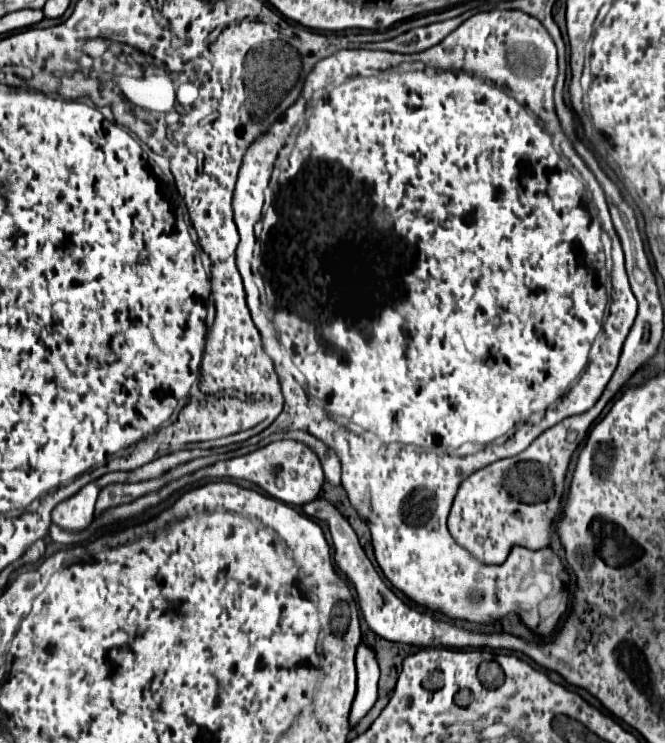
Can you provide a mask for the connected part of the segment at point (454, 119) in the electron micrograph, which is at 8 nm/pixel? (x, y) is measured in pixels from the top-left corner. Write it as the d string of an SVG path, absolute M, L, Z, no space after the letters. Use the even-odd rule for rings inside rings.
M493 9L488 12L479 12L478 15L466 19L466 21L464 21L456 31L452 31L444 41L440 41L440 45L430 47L430 49L426 49L426 51L422 51L422 53L414 53L414 55L402 55L390 51L368 51L368 49L362 48L342 49L342 51L330 55L328 59L316 63L314 71L312 71L305 80L302 93L297 99L296 105L289 107L282 118L279 119L280 121L276 121L276 123L268 129L268 133L264 133L260 139L256 139L256 141L250 145L238 173L236 191L234 191L234 201L232 201L234 223L236 223L236 227L238 227L239 236L240 233L254 233L254 225L256 225L256 221L260 219L260 211L262 211L262 203L264 203L264 189L279 188L280 186L276 197L274 197L276 223L274 223L274 227L270 227L270 231L268 231L272 243L266 243L266 245L264 245L264 251L262 251L262 244L259 243L257 239L257 243L254 245L254 257L252 257L254 269L238 269L243 280L246 302L252 320L260 332L265 353L274 363L284 396L284 406L280 415L276 417L276 421L274 421L268 429L264 429L264 433L260 433L260 435L256 435L254 439L250 439L250 443L258 443L260 439L264 439L264 437L268 437L270 433L276 433L276 431L304 429L304 431L312 433L314 437L322 439L328 447L332 447L332 449L338 453L340 461L342 461L342 485L344 485L344 489L346 489L346 493L348 493L348 499L350 499L352 507L358 511L358 515L360 515L360 517L368 523L368 527L370 527L372 545L374 545L374 553L376 553L376 561L378 561L380 569L384 571L386 579L388 579L398 591L402 591L410 601L414 601L414 603L420 605L420 607L426 607L428 611L442 613L442 615L448 617L448 619L462 619L462 621L470 621L470 623L490 625L490 623L494 623L494 621L504 619L508 613L520 613L520 609L518 609L518 587L520 587L520 581L522 581L522 577L524 577L526 571L530 571L530 569L536 567L536 565L538 565L538 569L548 569L548 571L554 575L554 583L556 583L554 593L560 593L560 601L558 601L556 609L554 609L548 617L542 617L538 609L532 609L532 611L524 613L524 617L522 617L522 621L524 621L524 625L526 625L528 629L536 629L536 627L538 627L538 631L536 631L538 637L548 637L550 633L554 633L557 629L558 621L562 619L562 615L564 615L566 607L568 607L570 592L562 592L562 583L560 583L560 579L558 579L558 573L560 573L560 571L566 571L566 577L568 577L569 573L556 553L549 547L542 549L542 551L530 551L530 549L524 549L524 547L514 547L512 553L508 555L508 559L506 559L502 565L484 565L484 563L480 563L476 557L472 557L472 553L468 553L468 551L462 549L458 543L454 543L454 539L452 539L452 535L448 533L448 527L446 527L446 517L448 517L448 513L450 513L450 507L452 507L452 501L454 501L454 497L456 497L456 491L458 491L460 483L462 483L466 477L470 477L474 471L478 471L478 469L482 469L482 467L486 467L486 465L490 465L490 463L494 463L494 461L498 461L498 459L506 459L506 457L514 457L514 455L522 453L542 431L546 431L548 427L560 423L560 421L566 419L566 417L570 417L570 415L578 415L578 413L588 411L588 409L598 401L598 397L602 395L606 383L610 381L610 377L612 377L612 373L614 373L614 369L616 369L616 365L618 365L618 357L620 357L620 351L622 351L622 343L624 343L624 339L628 337L630 327L634 325L634 319L636 319L636 309L638 309L638 305L636 305L636 297L634 297L634 293L632 293L632 289L630 289L630 283L628 283L628 275L626 275L626 269L624 269L624 253L622 253L622 245L620 245L618 235L616 235L616 231L614 230L611 215L610 219L608 219L606 215L600 215L598 195L594 195L594 199L592 199L592 193L590 193L588 185L584 183L582 175L570 165L570 163L584 163L584 161L578 156L572 144L564 135L563 130L562 137L559 135L560 123L558 123L558 117L556 117L556 111L554 111L554 101L552 101L552 91L554 91L556 75L558 75L556 47L554 47L550 35L548 35L548 31L546 31L538 19L530 17L530 15L526 15L526 13L522 13L520 10ZM404 61L422 61L426 67L432 67L432 69L405 72L405 70L403 71ZM484 79L490 79L490 81L494 81L496 85L504 85L504 91L508 91L508 87L510 87L512 95L514 95L516 99L522 99L522 101L516 101L516 99L508 97L502 89L498 89L496 85L488 85ZM263 259L264 265L266 265L264 269L266 269L266 273L268 273L268 277L270 277L268 283L272 285L274 295L276 295L276 301L278 301L276 307L272 308L262 308L262 304L264 304L264 294L262 295L262 293L265 293L265 279L260 273L260 267L263 264ZM607 278L609 278L612 283L612 293L610 297L607 295L606 289L604 289L604 281L606 281ZM607 304L610 304L610 315L608 315L608 319L603 318ZM595 340L599 340L599 355L596 355L592 361L589 361L590 349ZM474 591L480 593L480 597L482 597L480 601L472 601L472 593L474 593Z

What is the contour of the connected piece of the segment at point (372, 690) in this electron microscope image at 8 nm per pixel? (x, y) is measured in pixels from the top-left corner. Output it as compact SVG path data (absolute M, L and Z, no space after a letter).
M360 643L356 649L356 669L358 669L358 691L350 711L350 725L354 727L376 703L378 699L378 679L380 669L376 653L366 643Z

